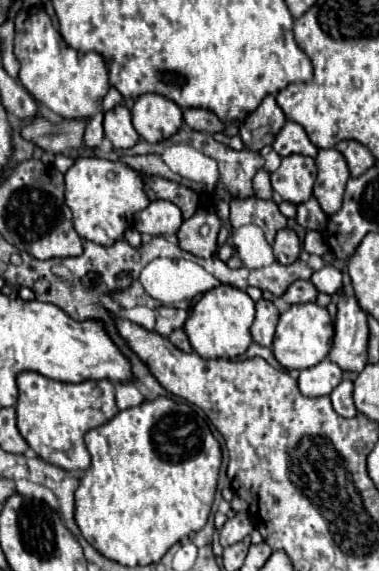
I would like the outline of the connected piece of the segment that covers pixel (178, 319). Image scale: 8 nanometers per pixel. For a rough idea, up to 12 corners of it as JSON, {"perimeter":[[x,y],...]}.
{"perimeter":[[175,307],[155,309],[155,331],[167,337],[183,327],[187,311]]}

